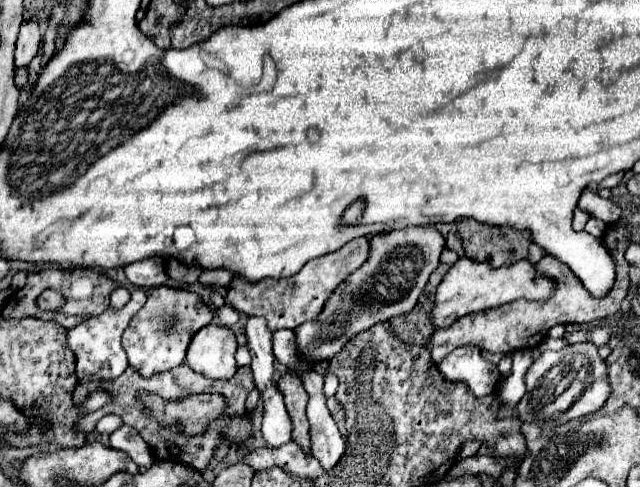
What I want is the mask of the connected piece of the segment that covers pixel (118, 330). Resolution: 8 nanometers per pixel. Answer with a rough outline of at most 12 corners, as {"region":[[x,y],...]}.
{"region":[[141,288],[67,330],[79,382],[117,378],[129,366],[123,330],[145,304]]}

